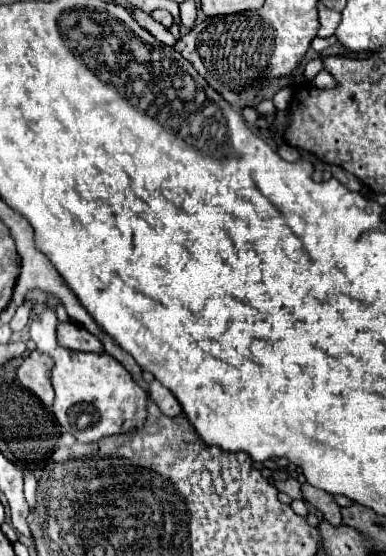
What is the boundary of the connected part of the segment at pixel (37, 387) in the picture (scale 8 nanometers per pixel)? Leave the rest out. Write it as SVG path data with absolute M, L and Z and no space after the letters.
M33 351L19 367L17 379L29 391L33 391L43 405L49 409L53 405L53 387L51 387L51 359L43 353Z

